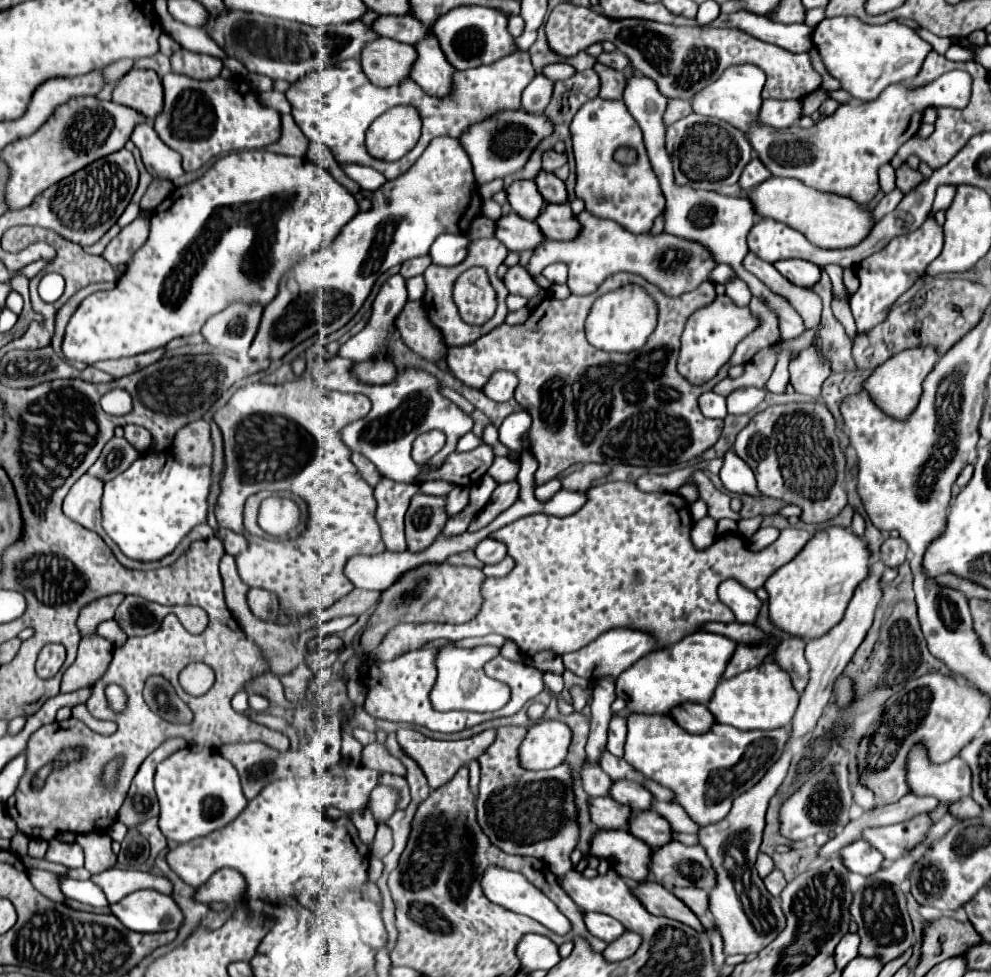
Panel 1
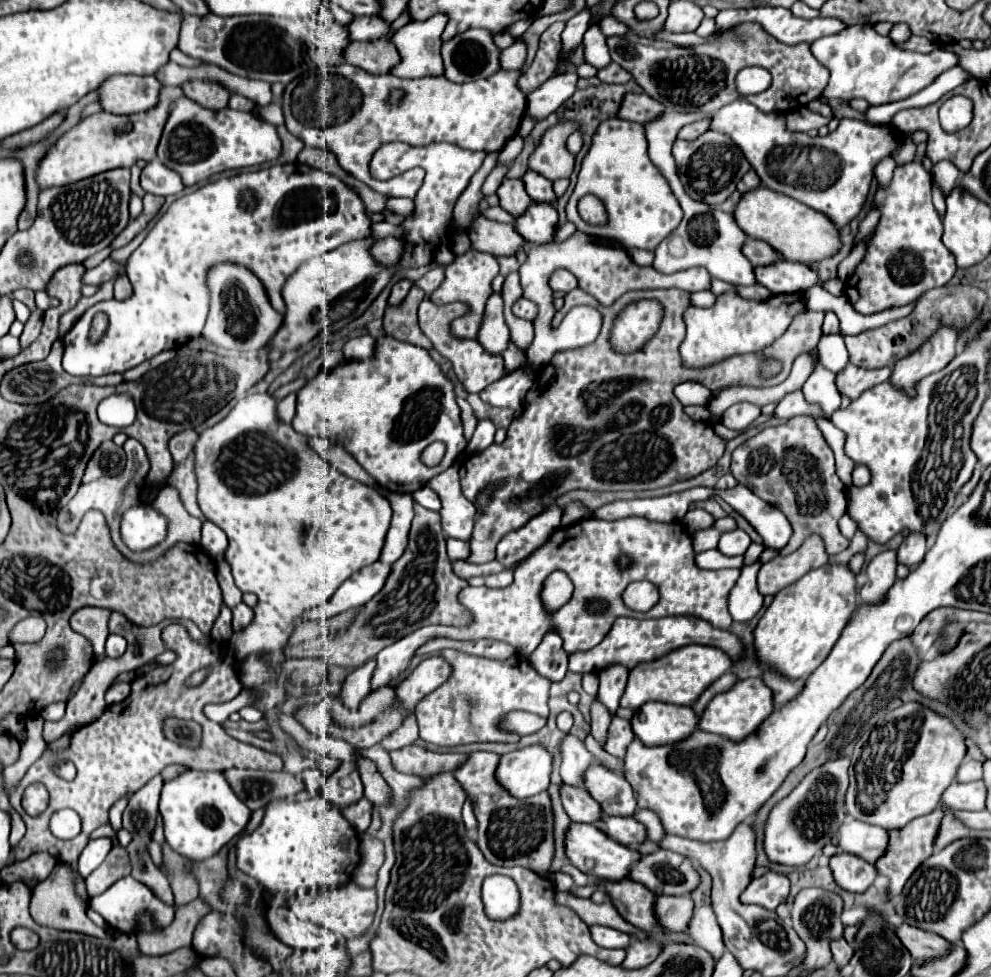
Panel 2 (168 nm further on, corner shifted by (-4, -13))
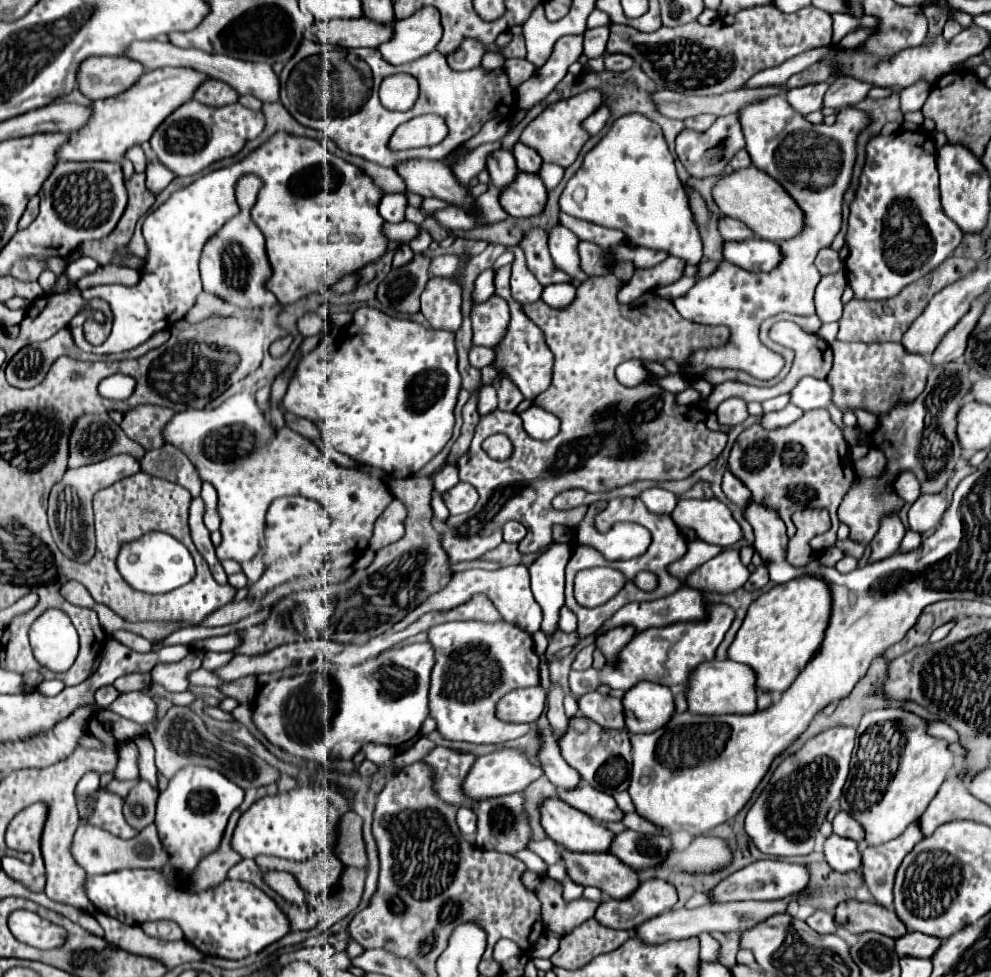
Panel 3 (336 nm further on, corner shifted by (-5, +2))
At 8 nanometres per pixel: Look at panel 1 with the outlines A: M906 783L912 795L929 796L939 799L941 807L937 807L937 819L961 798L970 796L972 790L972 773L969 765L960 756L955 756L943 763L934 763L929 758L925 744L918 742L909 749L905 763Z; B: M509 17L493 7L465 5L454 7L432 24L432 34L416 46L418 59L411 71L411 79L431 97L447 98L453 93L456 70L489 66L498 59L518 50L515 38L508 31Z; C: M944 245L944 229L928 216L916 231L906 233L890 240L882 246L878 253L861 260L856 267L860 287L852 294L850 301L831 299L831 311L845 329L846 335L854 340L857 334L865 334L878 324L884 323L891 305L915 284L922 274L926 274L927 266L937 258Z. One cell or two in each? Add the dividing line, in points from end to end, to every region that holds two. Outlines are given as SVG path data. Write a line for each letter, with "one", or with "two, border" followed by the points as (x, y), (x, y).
A: one
B: two, border (431, 34), (437, 39), (445, 57), (456, 69)
C: two, border (850, 301), (849, 308), (857, 333)

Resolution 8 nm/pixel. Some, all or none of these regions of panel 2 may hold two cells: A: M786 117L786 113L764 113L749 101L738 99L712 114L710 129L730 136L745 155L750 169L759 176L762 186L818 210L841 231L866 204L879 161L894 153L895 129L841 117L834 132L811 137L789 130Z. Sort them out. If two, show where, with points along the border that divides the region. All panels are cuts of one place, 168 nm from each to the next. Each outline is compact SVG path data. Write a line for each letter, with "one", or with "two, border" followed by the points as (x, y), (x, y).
A: one

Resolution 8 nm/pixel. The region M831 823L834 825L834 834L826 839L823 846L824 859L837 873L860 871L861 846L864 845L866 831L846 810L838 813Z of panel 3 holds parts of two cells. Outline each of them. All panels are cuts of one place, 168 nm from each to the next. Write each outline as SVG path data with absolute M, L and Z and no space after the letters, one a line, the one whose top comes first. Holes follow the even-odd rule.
M846 810L838 813L831 823L834 825L834 834L854 840L861 846L864 845L866 831L862 828L860 822L854 820L854 817L850 816L850 813Z
M836 834L830 835L823 846L830 868L837 873L850 873L861 870L862 847L856 841L847 837L840 837Z

